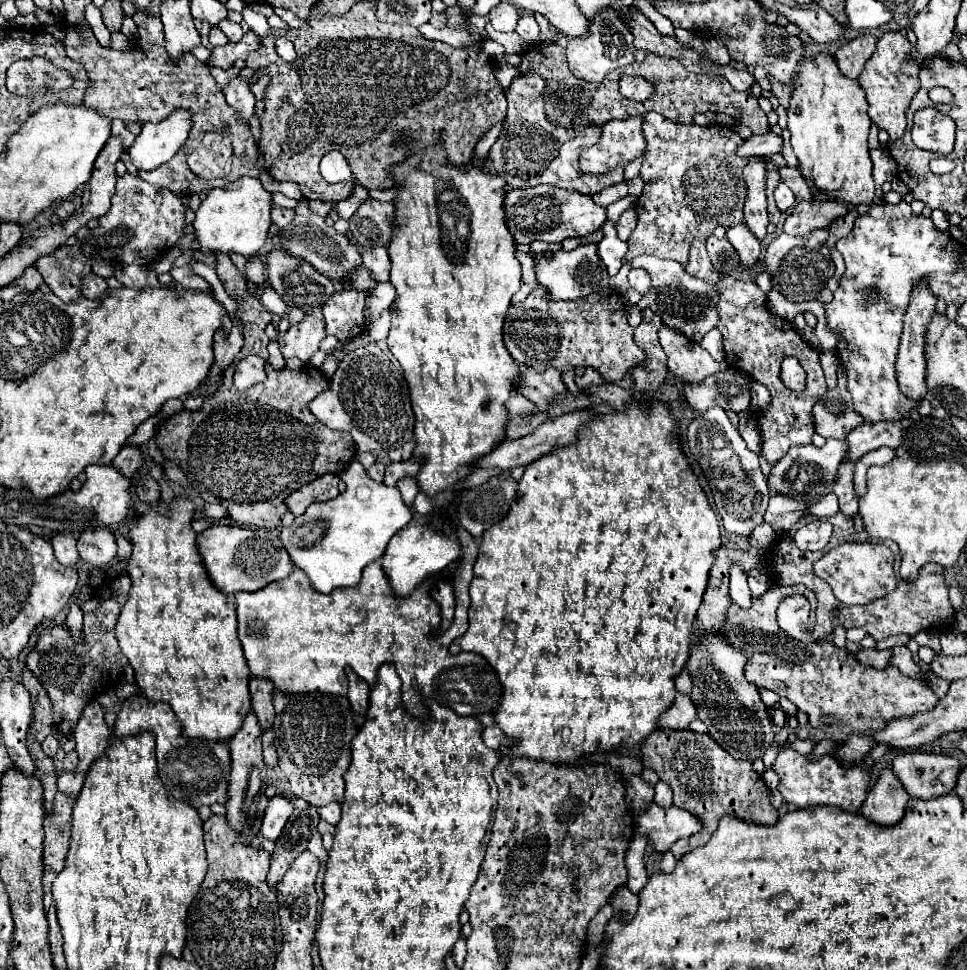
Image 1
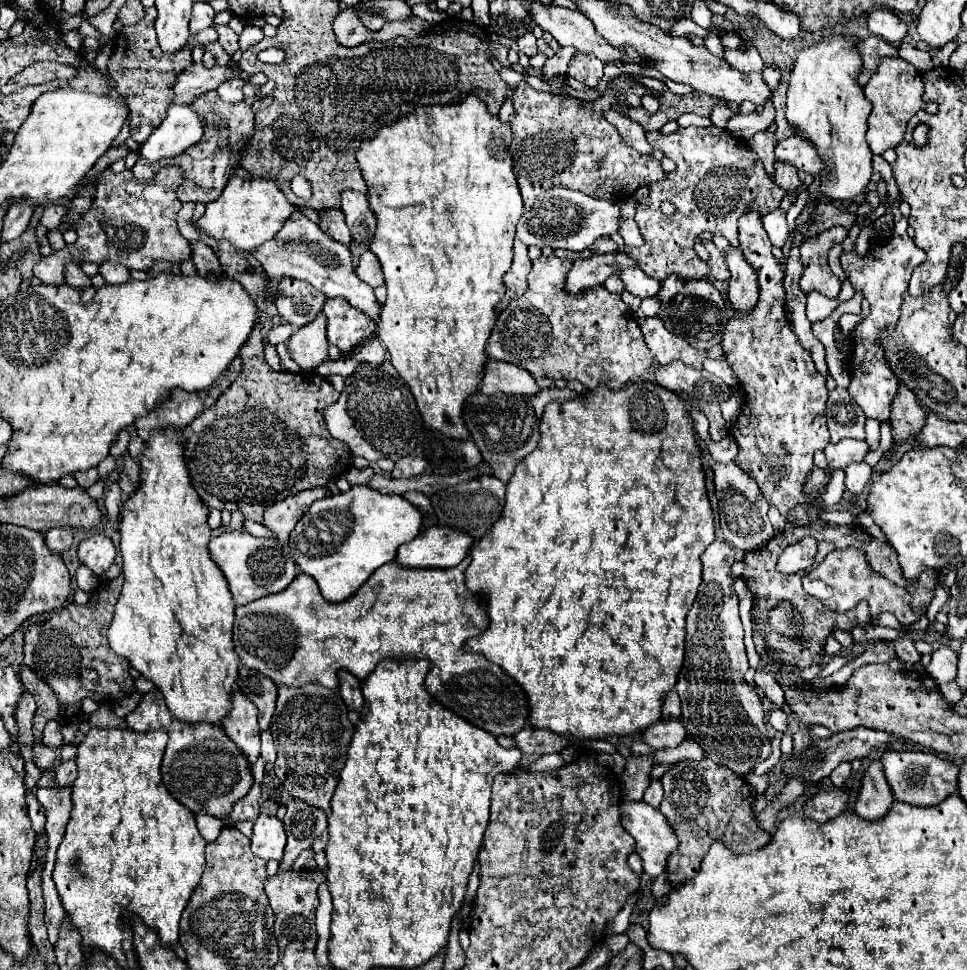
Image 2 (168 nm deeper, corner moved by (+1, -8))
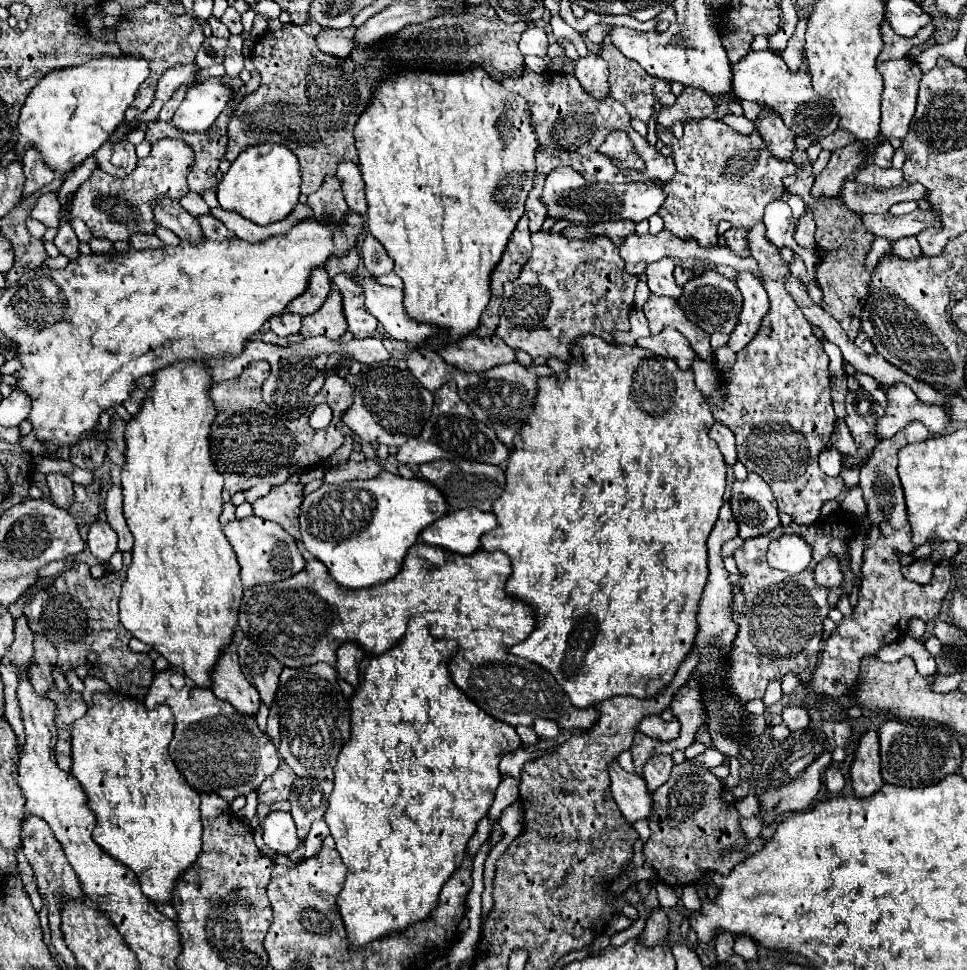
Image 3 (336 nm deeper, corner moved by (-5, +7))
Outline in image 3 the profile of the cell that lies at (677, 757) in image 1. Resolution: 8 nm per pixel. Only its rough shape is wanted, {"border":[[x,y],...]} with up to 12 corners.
{"border":[[684,760],[654,792],[644,854],[662,882],[728,874],[746,840],[712,768]]}

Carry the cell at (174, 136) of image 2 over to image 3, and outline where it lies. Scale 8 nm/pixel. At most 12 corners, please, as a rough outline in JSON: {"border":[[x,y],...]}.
{"border":[[214,76],[188,88],[172,118],[184,132],[206,132],[232,88]]}

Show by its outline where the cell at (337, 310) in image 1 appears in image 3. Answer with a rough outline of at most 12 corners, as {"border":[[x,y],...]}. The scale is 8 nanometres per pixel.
{"border":[[346,274],[332,278],[342,294],[348,330],[372,336],[378,320],[366,310],[362,288]]}

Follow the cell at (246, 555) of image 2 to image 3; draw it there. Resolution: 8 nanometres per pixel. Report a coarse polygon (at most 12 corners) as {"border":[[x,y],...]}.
{"border":[[258,516],[224,526],[244,588],[304,568],[296,540]]}

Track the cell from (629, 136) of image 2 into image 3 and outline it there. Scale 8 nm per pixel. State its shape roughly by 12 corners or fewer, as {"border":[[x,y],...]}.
{"border":[[610,40],[610,96],[648,122],[652,104],[674,104],[670,83],[628,62]]}

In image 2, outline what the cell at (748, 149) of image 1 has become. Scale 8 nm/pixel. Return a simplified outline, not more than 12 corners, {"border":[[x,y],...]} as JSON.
{"border":[[798,135],[776,143],[776,159],[804,173],[826,169],[814,143]]}

